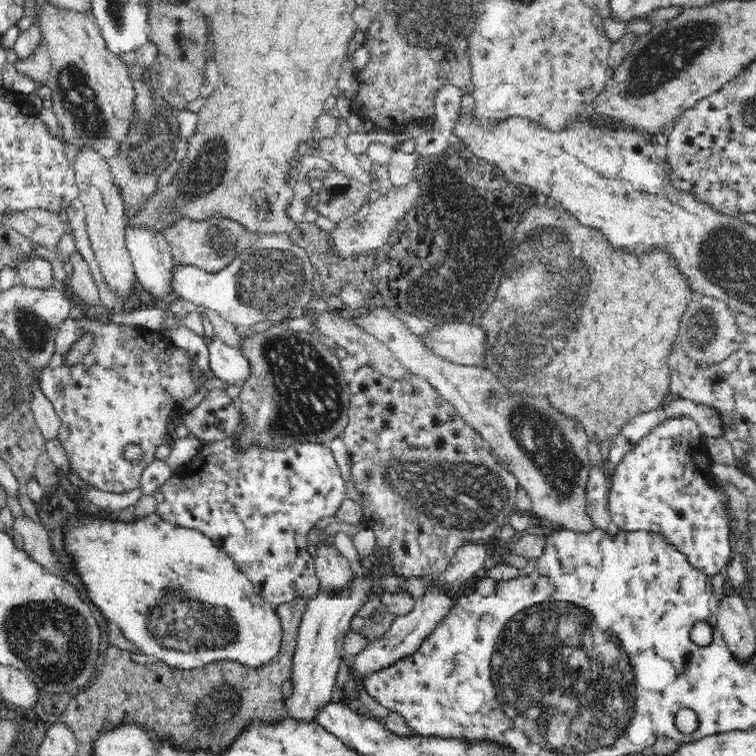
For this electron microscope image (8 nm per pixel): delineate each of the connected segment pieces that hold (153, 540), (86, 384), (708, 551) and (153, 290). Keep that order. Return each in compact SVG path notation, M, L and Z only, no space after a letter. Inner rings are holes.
M77 511L75 515L68 519L64 530L64 547L73 558L74 568L86 586L89 598L99 608L106 620L116 624L124 633L124 637L135 643L151 660L162 660L174 669L206 668L211 663L222 661L232 661L248 669L258 669L270 664L274 657L280 654L284 632L276 605L266 602L264 597L258 594L252 581L237 569L236 563L228 554L214 546L214 542L210 538L197 530L163 521L156 516L156 513L152 513L140 520L134 519L130 523L123 523L118 519L114 521L101 514L90 515L90 517L82 519L78 515L79 512Z
M87 316L80 319L66 319L59 324L55 336L54 356L41 372L41 389L53 402L61 422L57 437L70 463L68 471L61 472L66 478L69 472L72 472L82 480L82 486L71 485L78 508L90 506L86 504L86 492L84 492L88 488L114 494L126 494L138 488L138 478L144 466L155 457L156 447L162 443L165 433L171 431L172 417L178 410L179 403L193 395L203 381L213 377L208 374L194 387L186 370L188 370L186 353L158 332L147 332L136 326L111 323L107 320L100 321ZM84 335L90 335L90 348L87 354L78 362L69 362L67 360L69 352ZM127 446L140 447L142 456L140 460L136 460L136 464L128 462L125 457Z
M667 418L654 424L646 436L622 456L622 460L610 471L606 509L620 531L658 533L664 541L686 555L690 566L712 577L724 573L730 556L736 556L730 546L732 520L728 494L715 477L714 462L708 454L701 430L690 418Z
M128 230L126 240L142 290L154 301L176 293L174 283L178 265L172 258L165 236L148 230Z

